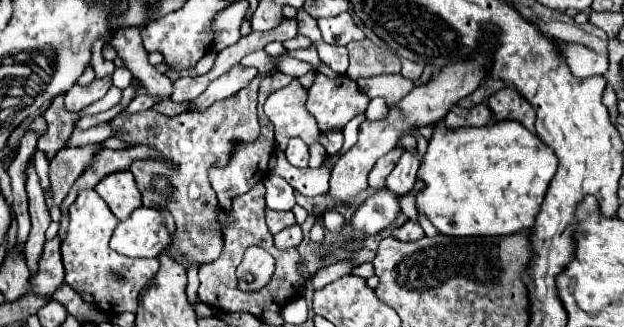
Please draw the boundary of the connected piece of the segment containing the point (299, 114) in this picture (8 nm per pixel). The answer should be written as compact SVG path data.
M297 78L289 86L273 92L263 105L267 118L275 126L277 148L285 150L291 138L301 138L307 146L319 142L319 128L315 118L305 108L307 90L299 84Z

